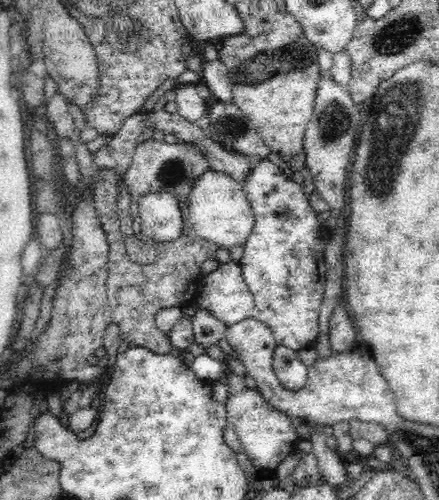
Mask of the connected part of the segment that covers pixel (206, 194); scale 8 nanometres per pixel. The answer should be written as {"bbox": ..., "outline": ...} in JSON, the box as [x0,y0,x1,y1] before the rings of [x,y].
{"bbox":[188,170,256,250],"outline":[[[206,170],[194,184],[188,200],[188,222],[190,228],[196,230],[196,236],[216,244],[218,248],[232,250],[236,246],[244,246],[248,238],[254,232],[256,226],[256,216],[252,212],[248,194],[244,186],[232,178],[232,174],[216,172],[216,170]]]}

